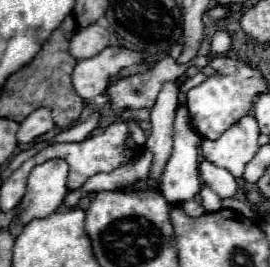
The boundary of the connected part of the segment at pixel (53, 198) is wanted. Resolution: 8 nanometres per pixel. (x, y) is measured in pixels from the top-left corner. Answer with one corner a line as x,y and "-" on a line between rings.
61,159
45,161
29,173
27,193
19,205
19,217
23,223
57,211
67,193
67,173
69,165

